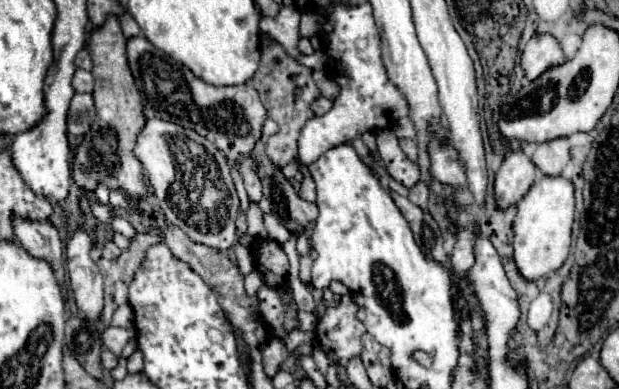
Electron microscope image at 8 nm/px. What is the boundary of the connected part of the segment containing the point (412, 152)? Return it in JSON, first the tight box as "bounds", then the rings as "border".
{"bounds":[400,138,418,164],"border":[[[402,138],[402,140],[400,140],[400,148],[402,148],[402,152],[404,152],[414,164],[418,164],[418,144],[416,144],[416,140]]]}

